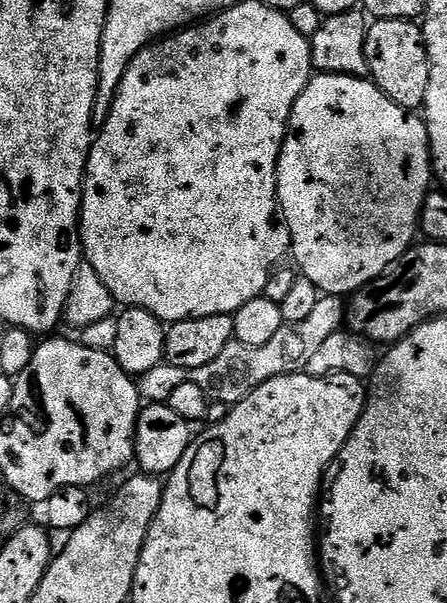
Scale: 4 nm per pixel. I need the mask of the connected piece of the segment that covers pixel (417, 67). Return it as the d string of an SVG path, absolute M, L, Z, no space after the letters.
M414 20L371 21L366 31L364 52L370 69L369 77L396 104L406 110L417 111L424 104L424 92L428 92L428 52L422 35L422 27Z

